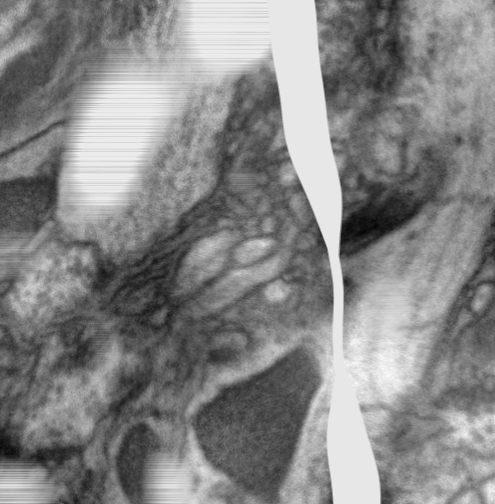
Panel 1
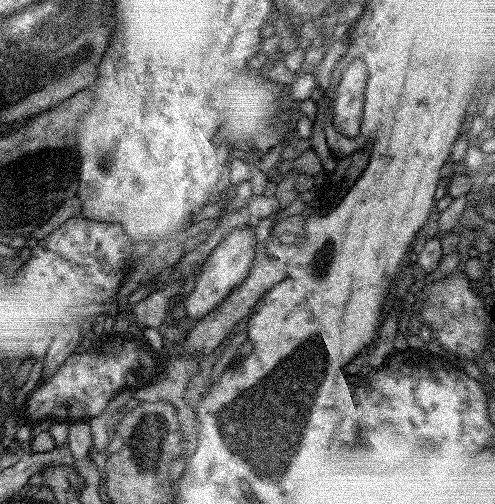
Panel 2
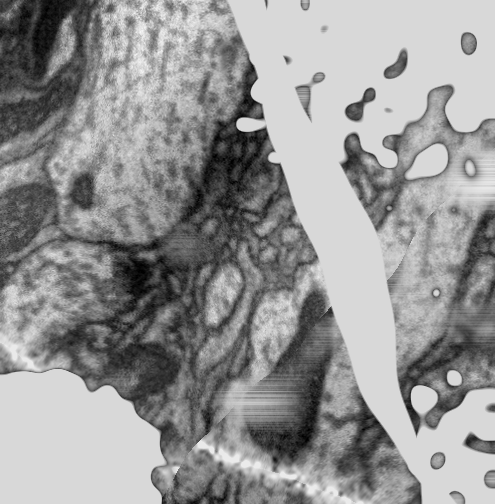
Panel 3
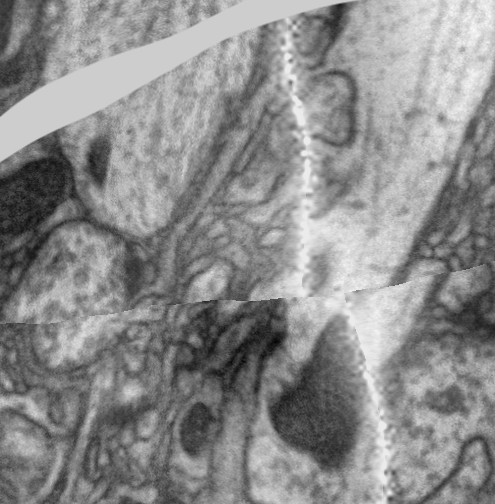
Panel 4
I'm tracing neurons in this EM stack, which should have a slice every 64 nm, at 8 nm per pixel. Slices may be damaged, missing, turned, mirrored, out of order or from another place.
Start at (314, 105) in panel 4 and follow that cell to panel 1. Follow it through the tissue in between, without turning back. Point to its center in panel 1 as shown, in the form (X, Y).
(396, 124)

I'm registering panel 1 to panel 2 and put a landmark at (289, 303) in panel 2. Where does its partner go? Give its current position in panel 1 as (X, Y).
(281, 303)

